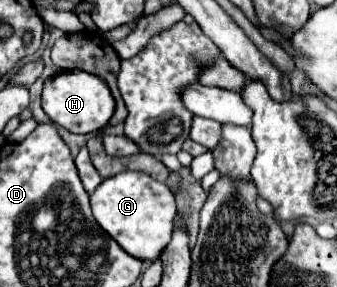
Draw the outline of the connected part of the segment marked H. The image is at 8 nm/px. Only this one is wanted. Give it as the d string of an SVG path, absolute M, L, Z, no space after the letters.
M65 71L45 81L43 109L51 121L69 129L71 133L93 133L103 129L115 111L115 99L103 79L85 71Z

